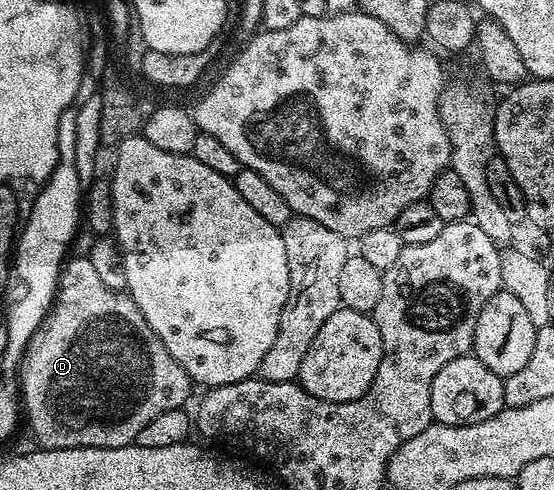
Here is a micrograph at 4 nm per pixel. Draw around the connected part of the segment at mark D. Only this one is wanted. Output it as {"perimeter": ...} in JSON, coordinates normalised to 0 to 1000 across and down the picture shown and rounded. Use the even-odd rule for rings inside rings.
{"perimeter":[[[157,524],[146,529],[126,527],[112,543],[110,567],[103,571],[103,598],[96,606],[96,624],[81,643],[70,671],[56,688],[49,704],[45,724],[38,733],[34,751],[34,806],[42,816],[42,847],[52,853],[52,871],[67,886],[67,896],[81,916],[143,916],[144,912],[170,912],[171,916],[200,916],[202,912],[231,912],[251,892],[251,876],[265,867],[276,853],[287,851],[287,843],[316,839],[336,829],[341,814],[341,790],[345,776],[341,763],[327,751],[323,737],[301,720],[294,696],[265,663],[258,639],[244,622],[240,608],[231,598],[202,594],[186,582],[184,569],[171,559],[171,547]]]}

